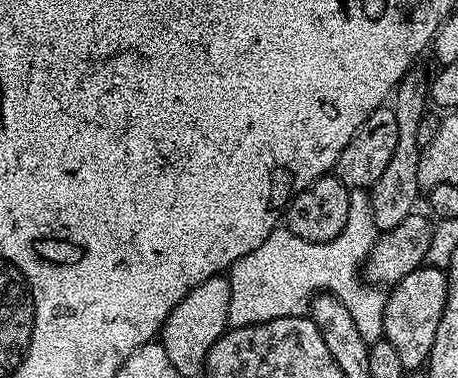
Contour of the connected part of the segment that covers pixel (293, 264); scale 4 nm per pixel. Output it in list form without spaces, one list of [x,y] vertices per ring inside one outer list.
[[[353,188],[351,193],[350,214],[338,238],[330,238],[330,242],[306,242],[306,238],[298,238],[287,226],[277,226],[258,250],[250,250],[250,254],[230,265],[226,275],[230,286],[228,322],[231,327],[245,328],[287,316],[305,315],[313,296],[327,294],[337,296],[342,306],[350,310],[350,318],[354,318],[358,334],[364,340],[375,342],[383,337],[385,293],[362,278],[364,261],[372,253],[378,235],[372,197],[362,188]]]

